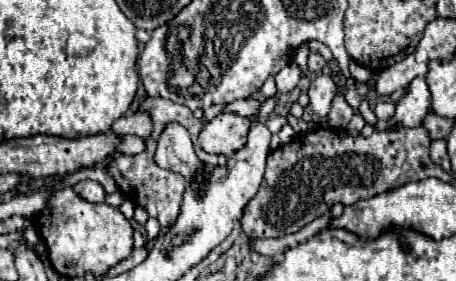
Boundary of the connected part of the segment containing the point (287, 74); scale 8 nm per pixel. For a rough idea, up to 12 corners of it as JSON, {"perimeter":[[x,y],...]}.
{"perimeter":[[287,65],[275,77],[277,93],[297,87],[299,67]]}

